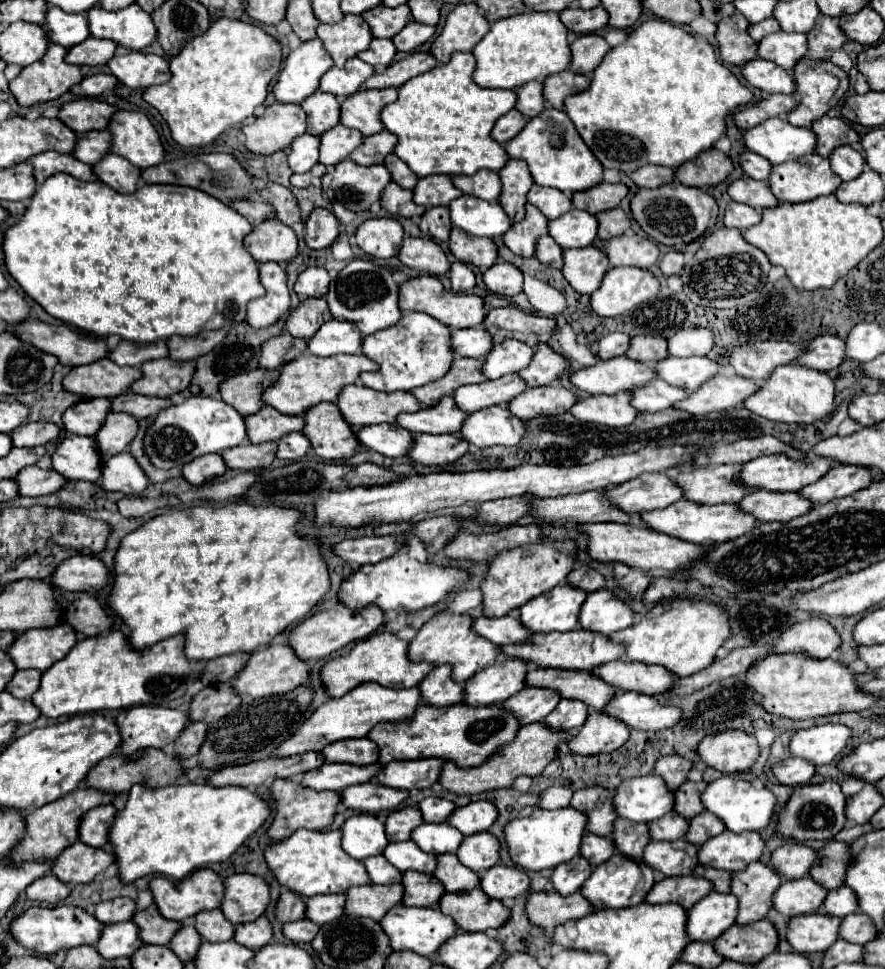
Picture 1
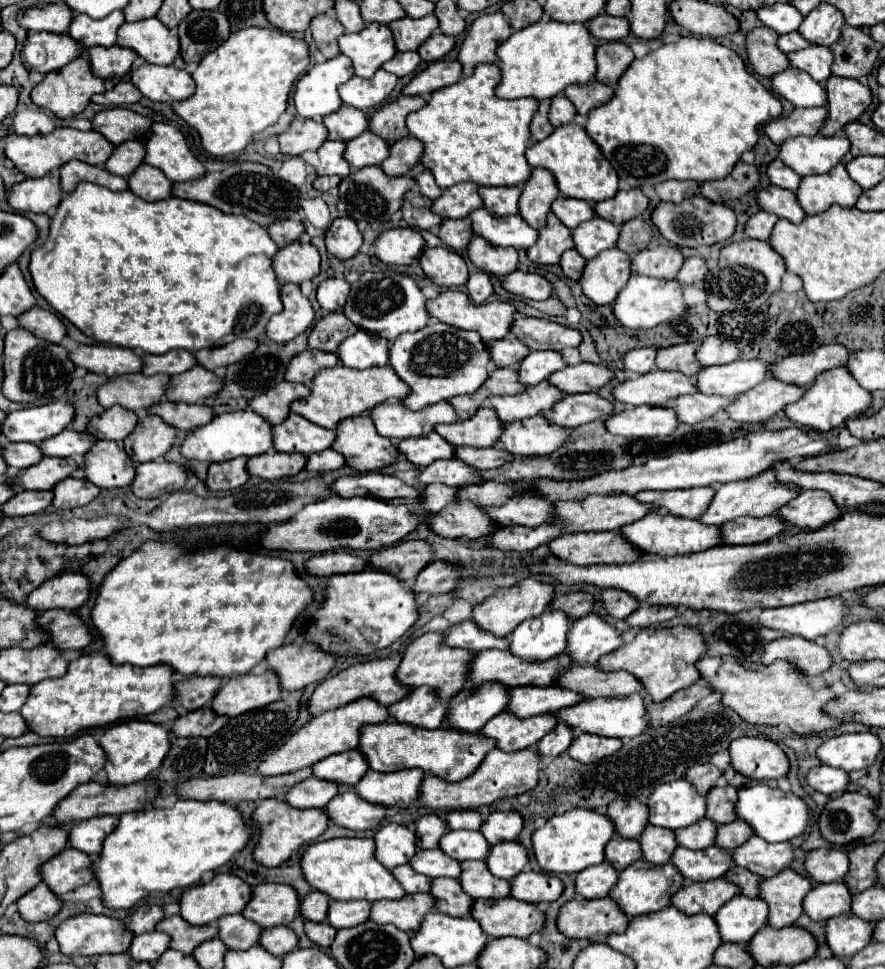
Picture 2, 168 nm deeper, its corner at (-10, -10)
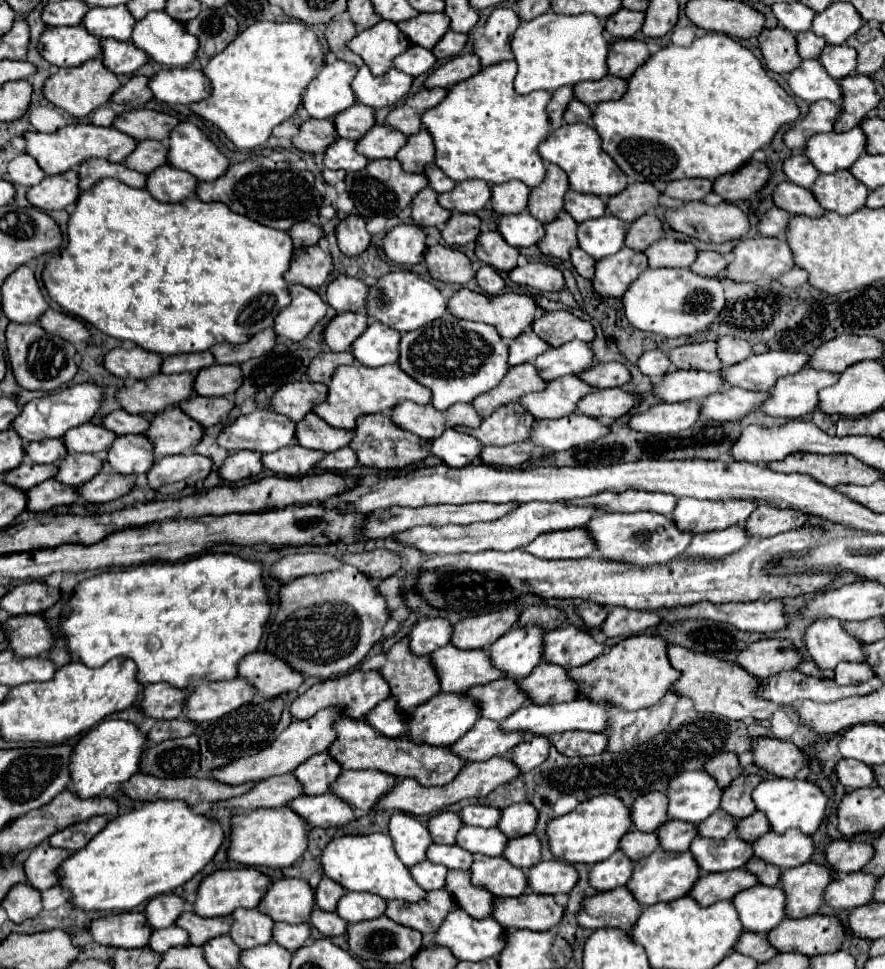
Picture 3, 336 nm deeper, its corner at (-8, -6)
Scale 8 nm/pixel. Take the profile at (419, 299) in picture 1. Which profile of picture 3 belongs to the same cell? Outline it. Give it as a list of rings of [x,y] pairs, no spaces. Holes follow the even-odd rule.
[[[460,290],[456,292],[450,300],[448,300],[448,310],[464,320],[472,320],[472,322],[484,322],[484,324],[492,324],[498,328],[498,334],[502,338],[514,340],[518,338],[526,328],[532,326],[538,306],[536,300],[532,296],[526,294],[514,294],[514,292],[506,292],[506,294],[498,294],[498,296],[488,296],[488,294],[478,294],[472,290]]]

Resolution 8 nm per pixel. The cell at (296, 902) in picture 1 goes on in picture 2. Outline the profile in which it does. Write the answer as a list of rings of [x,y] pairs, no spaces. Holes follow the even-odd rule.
[[[308,892],[302,902],[300,902],[300,914],[304,920],[310,922],[326,922],[326,912],[328,912],[328,896],[324,896],[322,892]]]

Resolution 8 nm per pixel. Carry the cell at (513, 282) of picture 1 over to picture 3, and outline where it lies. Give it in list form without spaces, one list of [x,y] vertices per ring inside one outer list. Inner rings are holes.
[[[528,262],[526,266],[516,266],[514,270],[510,270],[510,280],[522,286],[536,288],[540,292],[556,292],[566,284],[562,272],[544,262]]]

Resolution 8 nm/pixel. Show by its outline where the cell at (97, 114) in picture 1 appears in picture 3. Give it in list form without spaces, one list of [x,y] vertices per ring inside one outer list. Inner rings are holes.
[[[132,110],[132,112],[122,112],[116,120],[114,126],[120,132],[126,132],[128,136],[136,138],[138,142],[142,140],[168,140],[170,132],[180,124],[178,118],[156,112],[156,110]]]

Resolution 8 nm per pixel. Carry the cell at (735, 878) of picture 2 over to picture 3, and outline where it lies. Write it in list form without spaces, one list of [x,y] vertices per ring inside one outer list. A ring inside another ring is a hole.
[[[756,856],[746,864],[746,870],[754,872],[758,876],[758,880],[766,886],[776,886],[780,882],[780,868],[776,868],[774,864],[770,864],[766,860],[760,860]]]

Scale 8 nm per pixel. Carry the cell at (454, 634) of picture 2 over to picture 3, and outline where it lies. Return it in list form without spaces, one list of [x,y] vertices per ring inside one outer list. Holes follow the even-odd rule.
[[[432,618],[432,620],[418,620],[410,632],[410,652],[416,656],[432,654],[436,648],[446,646],[450,642],[452,624],[444,618]]]

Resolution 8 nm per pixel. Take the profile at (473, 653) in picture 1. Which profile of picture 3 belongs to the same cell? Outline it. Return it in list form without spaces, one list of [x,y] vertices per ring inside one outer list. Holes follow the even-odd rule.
[[[402,638],[400,642],[396,642],[388,652],[386,652],[386,662],[378,668],[378,672],[382,674],[382,678],[388,682],[390,686],[390,696],[396,698],[396,708],[404,714],[412,712],[418,704],[430,700],[430,696],[436,696],[440,692],[440,684],[438,684],[438,676],[434,676],[434,666],[430,664],[430,656],[414,656],[408,650],[408,640]]]

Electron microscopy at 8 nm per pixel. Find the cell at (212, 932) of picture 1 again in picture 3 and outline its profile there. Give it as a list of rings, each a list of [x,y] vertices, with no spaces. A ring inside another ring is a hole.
[[[238,908],[232,916],[234,916],[234,924],[232,924],[230,936],[240,948],[248,950],[272,940],[274,920],[270,916],[258,910],[246,910],[246,908]]]

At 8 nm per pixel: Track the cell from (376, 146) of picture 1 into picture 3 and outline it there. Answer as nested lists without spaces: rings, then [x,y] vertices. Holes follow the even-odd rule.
[[[422,128],[418,134],[410,136],[406,146],[398,152],[398,160],[402,162],[406,172],[422,172],[426,164],[434,162],[434,142],[426,128]]]

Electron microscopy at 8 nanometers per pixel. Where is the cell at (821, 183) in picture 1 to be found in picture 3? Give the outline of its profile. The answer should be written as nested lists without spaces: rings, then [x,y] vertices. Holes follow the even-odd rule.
[[[848,170],[834,174],[820,174],[814,182],[812,192],[824,210],[834,210],[838,214],[852,214],[866,204],[868,188],[856,180]]]

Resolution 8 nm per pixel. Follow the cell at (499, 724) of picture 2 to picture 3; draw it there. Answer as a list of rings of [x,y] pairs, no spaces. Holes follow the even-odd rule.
[[[478,718],[478,724],[464,738],[456,740],[450,750],[466,762],[482,762],[494,756],[508,756],[510,750],[522,742],[524,732],[502,732],[498,722]]]

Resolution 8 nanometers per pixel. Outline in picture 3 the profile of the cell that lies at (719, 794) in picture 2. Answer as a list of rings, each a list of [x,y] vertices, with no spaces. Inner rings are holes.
[[[738,776],[730,788],[724,790],[722,796],[722,810],[726,810],[730,816],[746,818],[756,810],[756,804],[752,800],[752,790],[762,782],[760,776]]]

